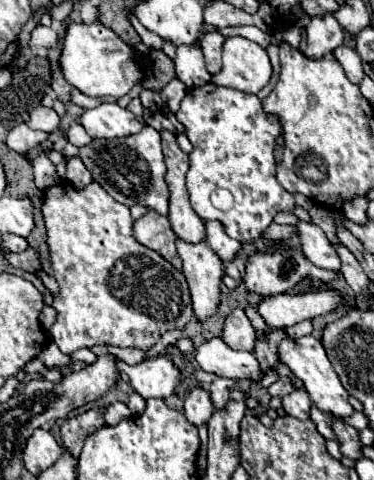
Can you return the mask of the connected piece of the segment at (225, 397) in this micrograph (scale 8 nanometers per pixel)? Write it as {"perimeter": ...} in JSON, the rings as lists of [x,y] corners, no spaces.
{"perimeter":[[[215,379],[209,387],[209,395],[215,409],[225,409],[229,403],[229,391],[233,389],[237,381],[235,379]]]}

